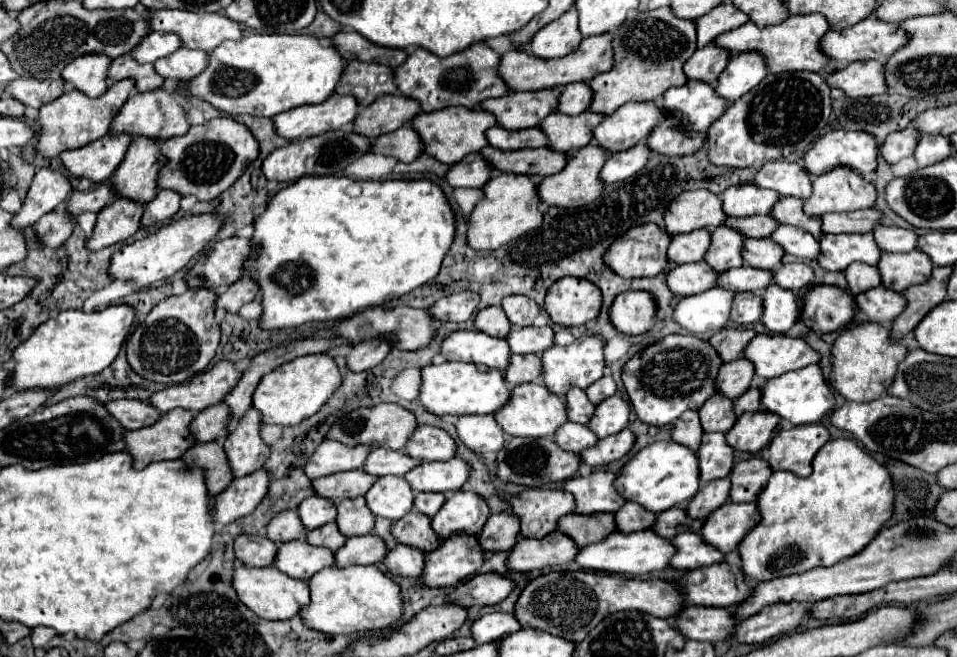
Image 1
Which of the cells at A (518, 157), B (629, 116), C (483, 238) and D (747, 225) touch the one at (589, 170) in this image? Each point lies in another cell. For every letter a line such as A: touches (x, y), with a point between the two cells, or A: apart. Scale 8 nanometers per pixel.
A: touches (558, 171)
B: touches (603, 147)
C: touches (538, 194)
D: apart

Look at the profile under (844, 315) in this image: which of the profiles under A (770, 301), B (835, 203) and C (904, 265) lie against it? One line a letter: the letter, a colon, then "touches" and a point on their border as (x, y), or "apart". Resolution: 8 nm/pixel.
A: touches (799, 311)
B: apart
C: apart

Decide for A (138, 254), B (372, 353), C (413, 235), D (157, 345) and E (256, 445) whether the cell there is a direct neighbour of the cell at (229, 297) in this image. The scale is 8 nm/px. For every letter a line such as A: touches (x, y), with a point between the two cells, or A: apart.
A: apart
B: apart
C: touches (255, 280)
D: touches (216, 301)
E: apart

